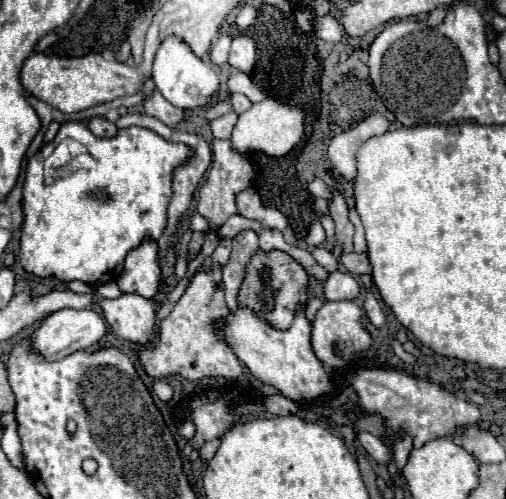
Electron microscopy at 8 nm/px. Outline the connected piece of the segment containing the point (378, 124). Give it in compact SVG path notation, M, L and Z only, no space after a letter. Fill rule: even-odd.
M372 113L372 115L368 115L368 119L364 119L356 127L350 127L348 131L332 137L330 147L328 147L328 157L330 157L332 165L336 167L336 171L346 181L356 179L356 151L358 151L358 147L364 141L368 141L370 137L386 133L388 127L390 127L390 123L386 117Z

